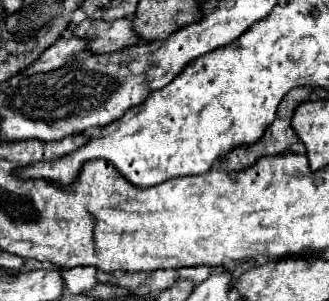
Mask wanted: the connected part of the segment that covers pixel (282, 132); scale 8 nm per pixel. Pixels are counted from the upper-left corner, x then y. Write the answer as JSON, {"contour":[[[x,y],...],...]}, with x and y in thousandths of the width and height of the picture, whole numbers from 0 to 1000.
{"contour":[[[897,292],[897,299],[884,299],[860,326],[854,352],[842,359],[836,405],[812,425],[805,452],[769,485],[769,498],[781,505],[781,518],[854,512],[854,505],[878,498],[878,485],[909,465],[903,445],[897,445],[897,432],[884,425],[884,385],[891,385],[897,359],[915,346],[903,332],[933,332],[939,306],[945,306],[945,292]]]}

